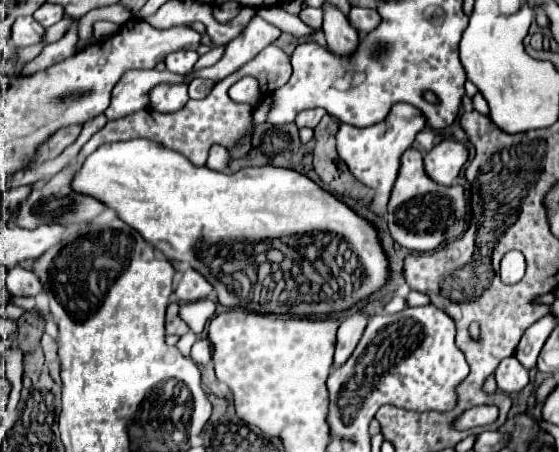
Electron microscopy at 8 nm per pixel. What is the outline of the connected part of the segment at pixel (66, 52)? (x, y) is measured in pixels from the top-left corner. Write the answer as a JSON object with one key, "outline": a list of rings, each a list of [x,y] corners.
{"outline":[[[74,21],[74,23],[68,27],[68,31],[64,33],[64,37],[62,37],[60,41],[46,45],[44,51],[42,51],[38,57],[34,57],[32,61],[24,63],[22,75],[32,75],[32,73],[36,73],[36,71],[44,71],[44,69],[48,69],[50,65],[60,63],[60,61],[72,57],[72,55],[76,53],[78,41],[80,41],[80,39],[78,39],[78,21]]]}

